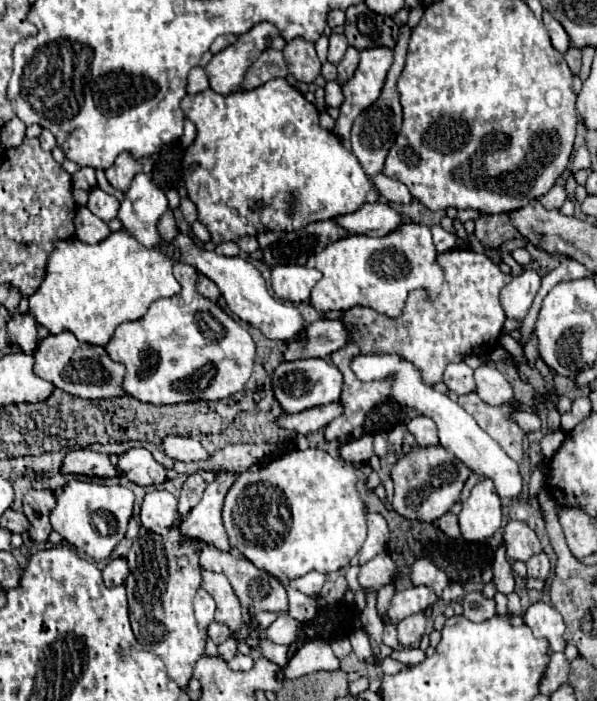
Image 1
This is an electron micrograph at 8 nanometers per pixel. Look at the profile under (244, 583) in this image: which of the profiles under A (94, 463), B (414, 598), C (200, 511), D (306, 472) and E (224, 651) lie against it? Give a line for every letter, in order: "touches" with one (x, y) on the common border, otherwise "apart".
A: apart
B: apart
C: touches (217, 548)
D: touches (259, 568)
E: apart

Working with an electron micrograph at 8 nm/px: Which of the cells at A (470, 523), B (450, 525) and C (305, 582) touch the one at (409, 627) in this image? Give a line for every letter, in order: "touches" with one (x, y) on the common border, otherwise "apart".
A: apart
B: apart
C: apart

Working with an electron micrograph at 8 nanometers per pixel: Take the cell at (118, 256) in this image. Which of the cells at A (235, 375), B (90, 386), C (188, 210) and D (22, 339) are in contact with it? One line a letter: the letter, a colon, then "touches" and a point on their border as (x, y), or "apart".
A: touches (151, 304)
B: touches (78, 339)
C: apart
D: touches (33, 317)

